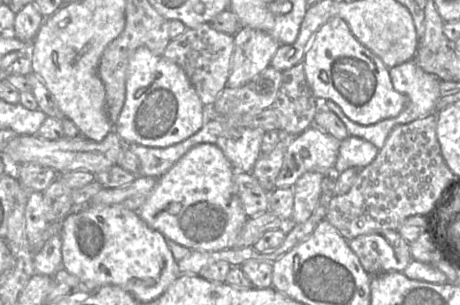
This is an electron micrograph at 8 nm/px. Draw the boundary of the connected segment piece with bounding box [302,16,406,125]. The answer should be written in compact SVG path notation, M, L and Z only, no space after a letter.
M340 16L331 17L318 29L302 63L314 96L335 102L353 122L371 125L395 117L405 108L406 96L394 89L389 68L355 38Z

